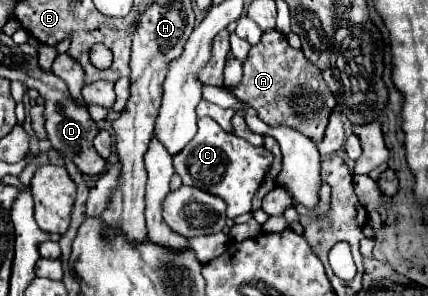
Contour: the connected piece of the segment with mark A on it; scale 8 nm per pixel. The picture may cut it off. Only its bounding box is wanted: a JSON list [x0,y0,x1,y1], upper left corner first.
[231,30,335,142]

